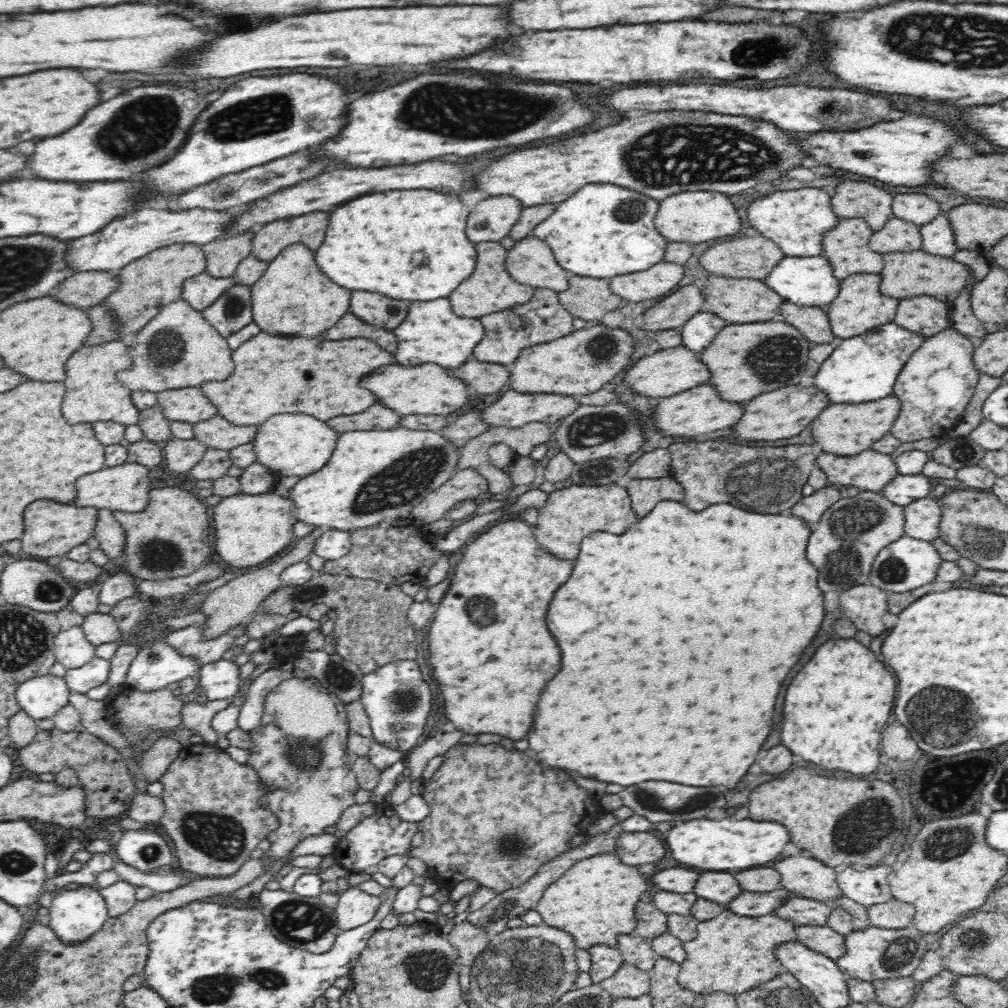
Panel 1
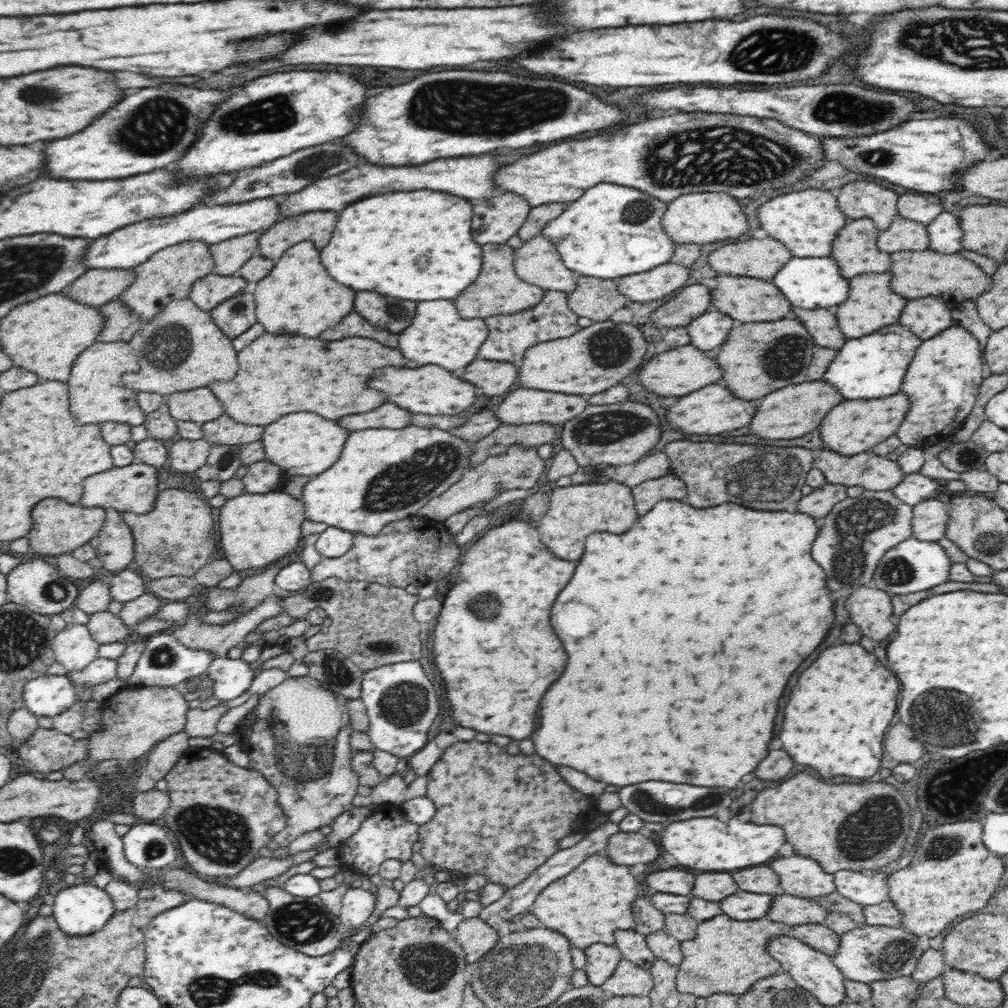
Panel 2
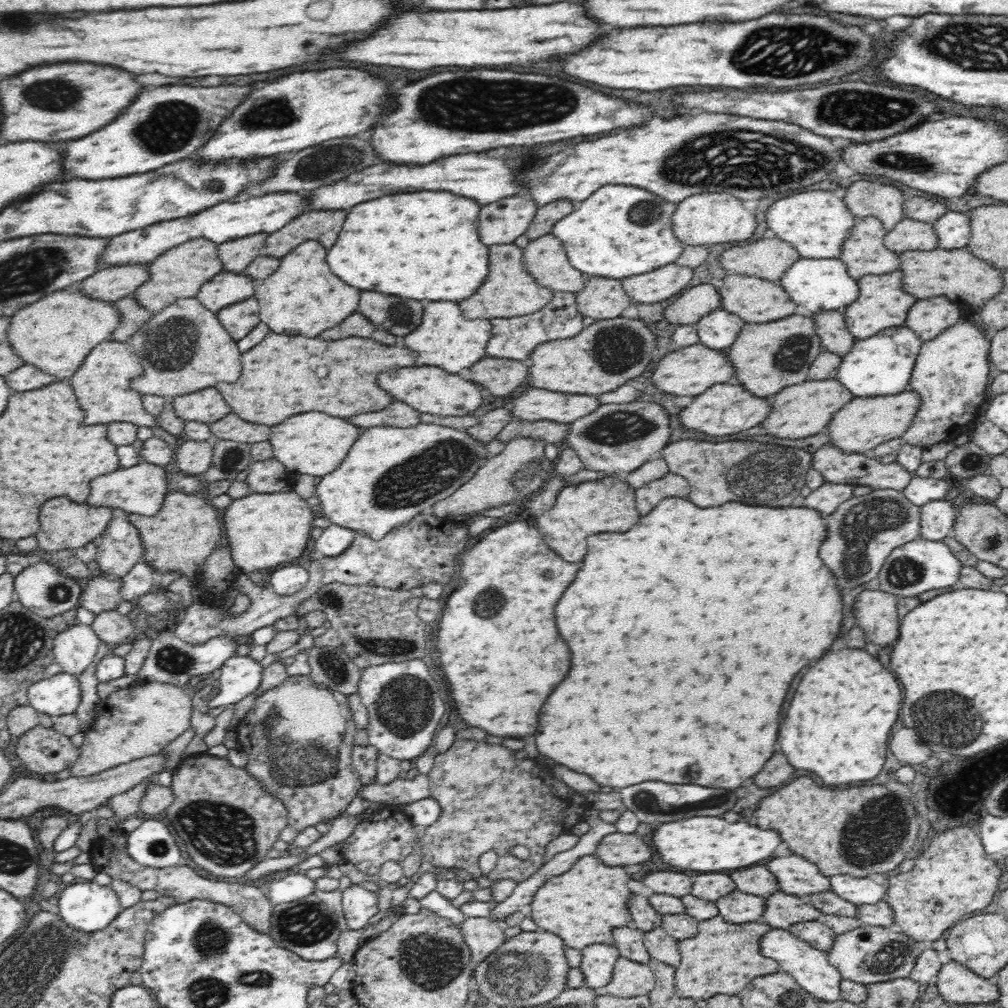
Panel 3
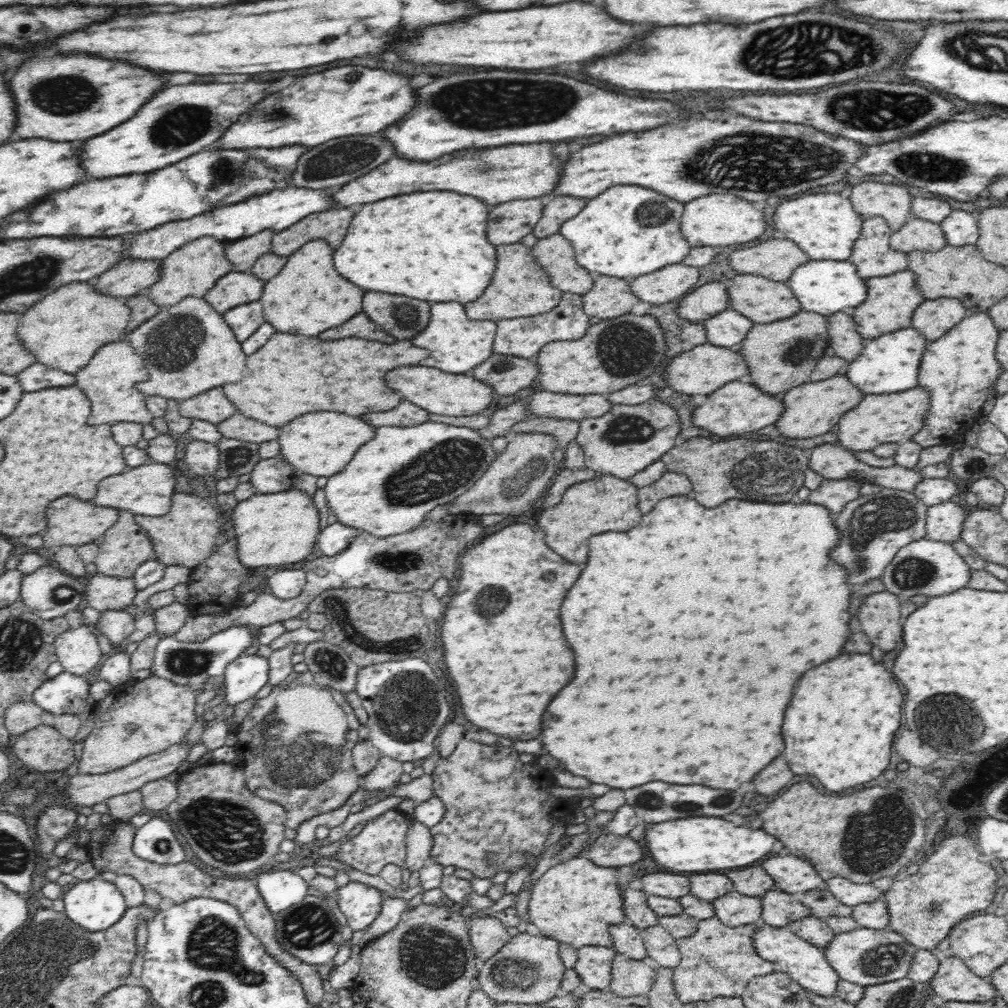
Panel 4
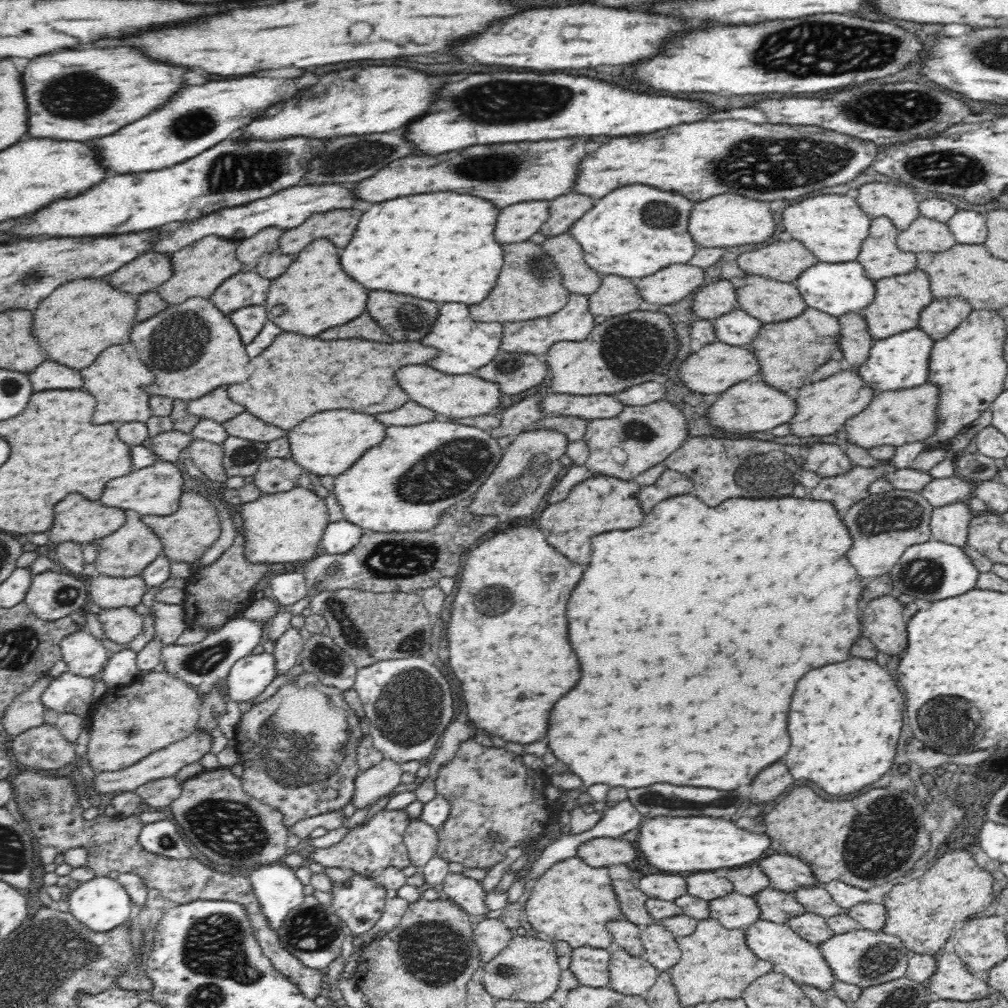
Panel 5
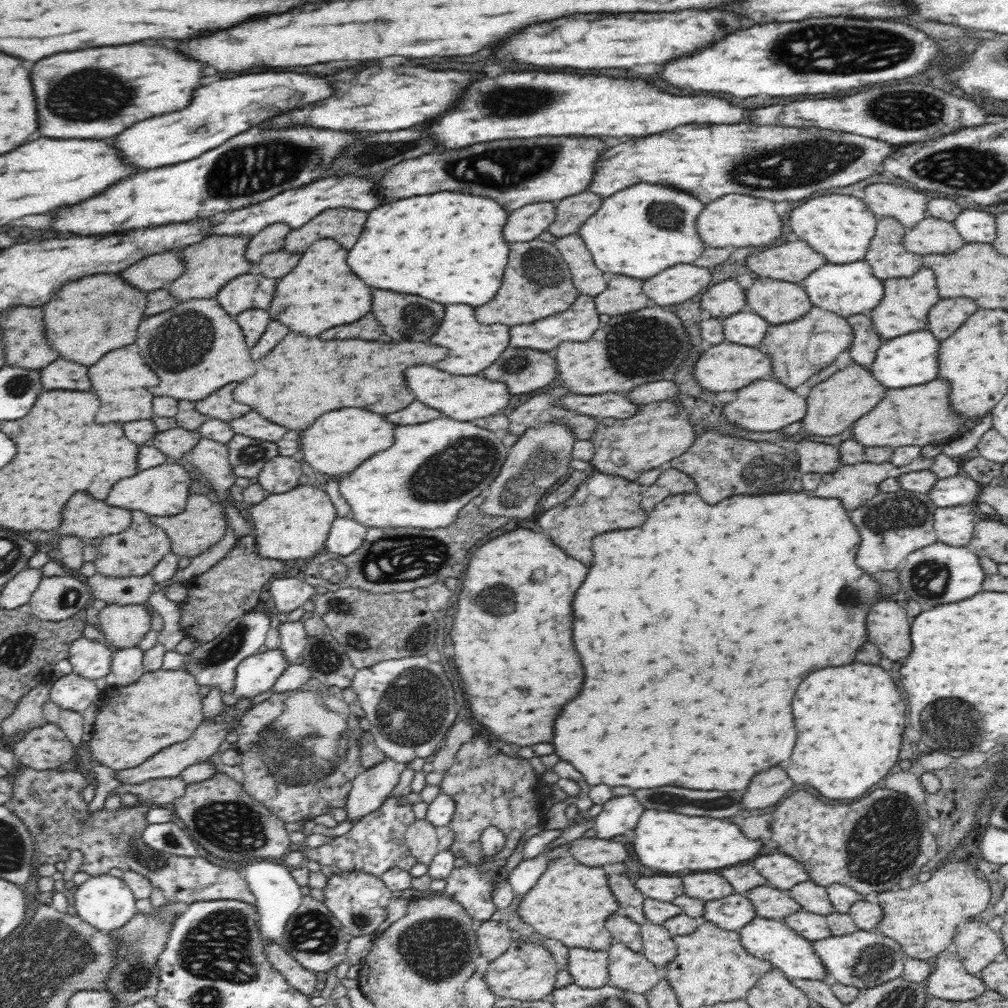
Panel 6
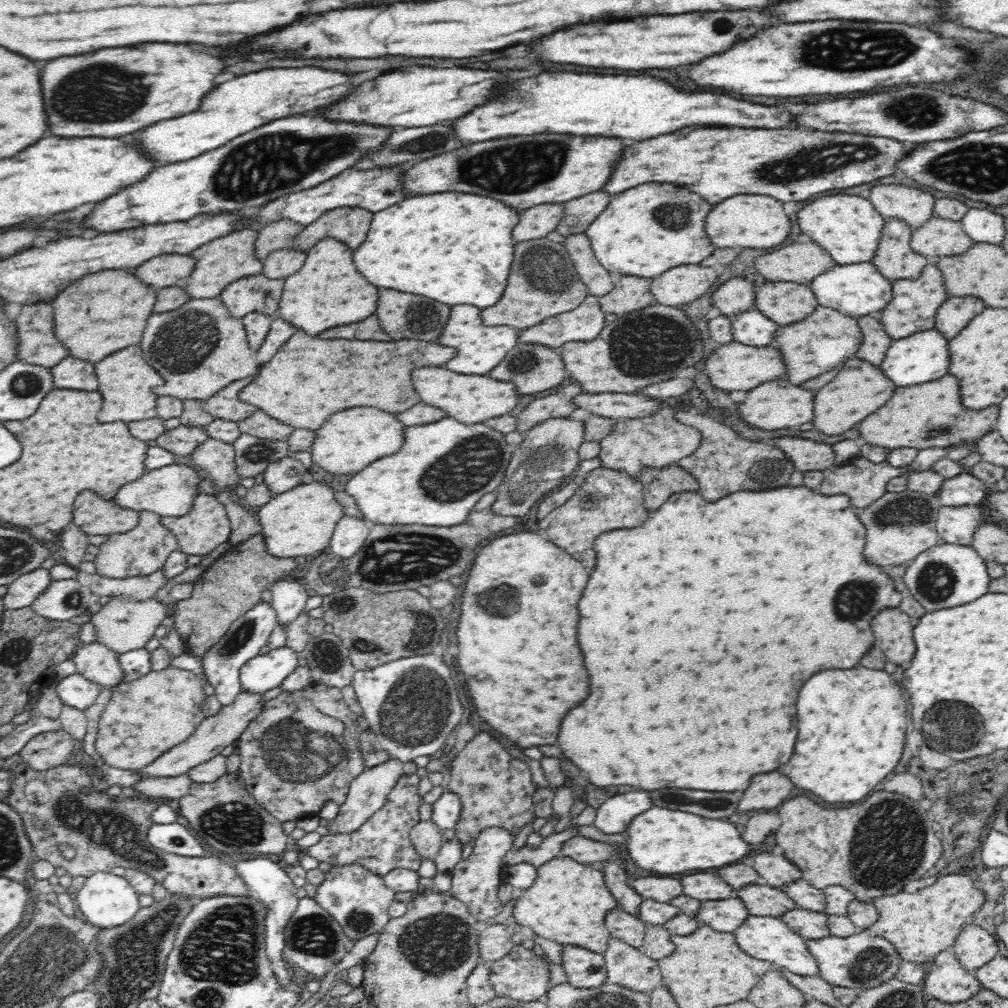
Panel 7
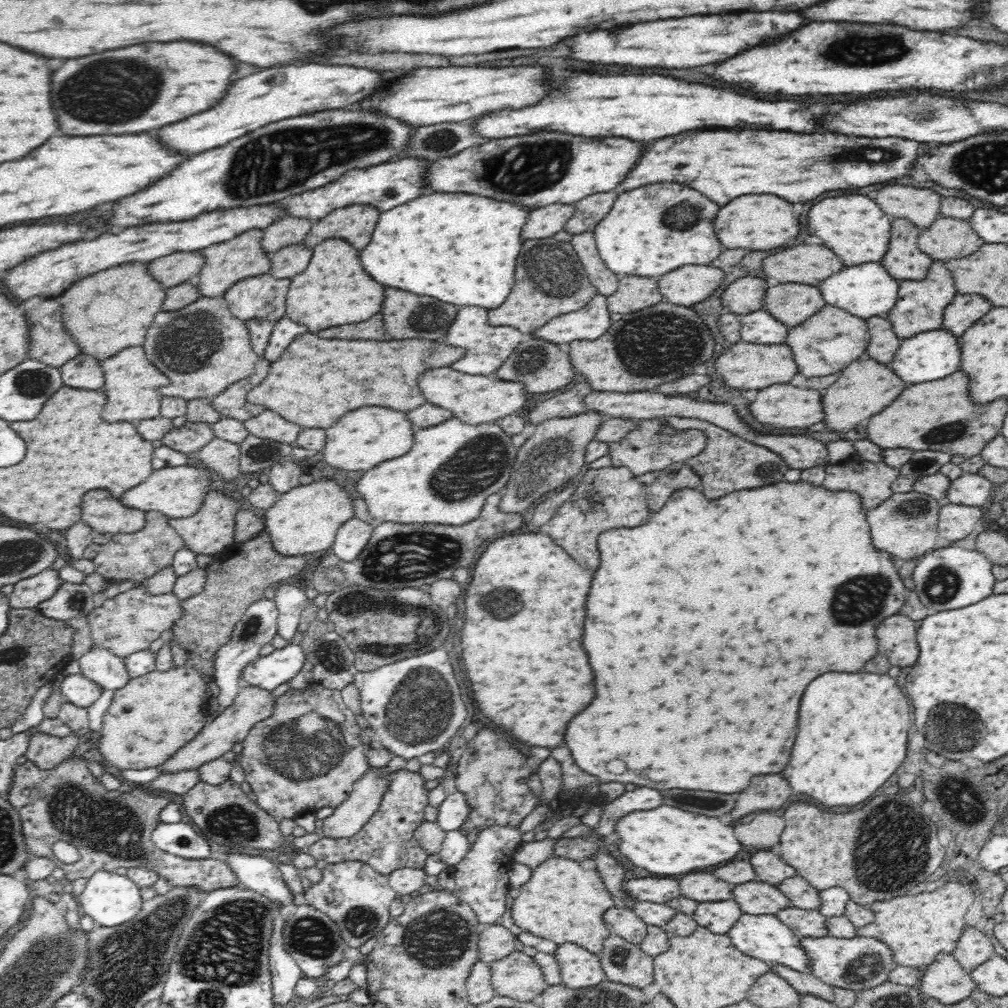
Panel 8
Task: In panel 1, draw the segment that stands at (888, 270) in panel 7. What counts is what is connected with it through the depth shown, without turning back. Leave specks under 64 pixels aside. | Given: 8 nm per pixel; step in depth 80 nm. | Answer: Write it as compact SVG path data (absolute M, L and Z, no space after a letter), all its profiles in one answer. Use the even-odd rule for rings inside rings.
M864 219L840 220L834 230L823 236L823 255L833 266L834 277L840 282L856 274L881 274L884 268L883 253L876 254L868 244L872 232L874 230L868 228L868 223Z

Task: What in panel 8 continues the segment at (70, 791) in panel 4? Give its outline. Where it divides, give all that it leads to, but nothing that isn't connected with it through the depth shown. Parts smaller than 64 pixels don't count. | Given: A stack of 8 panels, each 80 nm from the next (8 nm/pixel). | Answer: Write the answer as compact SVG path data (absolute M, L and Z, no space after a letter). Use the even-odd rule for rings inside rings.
M243 685L236 701L230 708L226 708L215 719L209 719L198 735L185 747L180 748L166 764L161 765L164 773L198 769L206 762L212 762L212 760L221 758L223 754L230 752L235 744L242 742L256 723L266 720L273 715L277 700L278 697L274 697L272 691L266 691L256 686Z

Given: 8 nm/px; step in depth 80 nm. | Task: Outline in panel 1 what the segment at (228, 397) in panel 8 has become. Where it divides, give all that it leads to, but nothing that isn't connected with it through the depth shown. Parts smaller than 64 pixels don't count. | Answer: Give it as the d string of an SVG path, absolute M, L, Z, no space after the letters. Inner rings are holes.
M198 387L179 388L158 393L159 405L168 421L195 423L214 418L216 406Z

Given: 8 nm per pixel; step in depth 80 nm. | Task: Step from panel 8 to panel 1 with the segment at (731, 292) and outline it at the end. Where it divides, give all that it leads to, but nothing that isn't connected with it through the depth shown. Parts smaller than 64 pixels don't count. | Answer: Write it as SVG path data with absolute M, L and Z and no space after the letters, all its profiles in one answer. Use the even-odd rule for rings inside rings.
M686 285L672 295L661 298L639 319L647 331L665 331L684 326L696 313L705 309L705 296L698 285Z

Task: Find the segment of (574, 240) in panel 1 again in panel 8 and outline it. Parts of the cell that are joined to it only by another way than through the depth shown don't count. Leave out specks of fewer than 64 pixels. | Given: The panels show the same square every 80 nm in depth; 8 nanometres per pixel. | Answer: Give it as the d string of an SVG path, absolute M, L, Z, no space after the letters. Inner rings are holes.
M648 184L644 188L634 188L618 196L608 216L593 230L596 246L605 265L617 276L631 275L658 279L684 264L709 265L726 250L716 238L713 225L714 216L720 210L720 206L710 202L704 194L682 184Z

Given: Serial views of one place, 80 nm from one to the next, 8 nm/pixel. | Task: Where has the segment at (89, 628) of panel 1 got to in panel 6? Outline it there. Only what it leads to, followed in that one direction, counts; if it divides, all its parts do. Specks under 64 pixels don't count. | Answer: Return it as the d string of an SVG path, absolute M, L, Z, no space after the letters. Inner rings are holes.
M149 603L107 604L97 615L98 630L117 650L136 648L151 631L154 612Z

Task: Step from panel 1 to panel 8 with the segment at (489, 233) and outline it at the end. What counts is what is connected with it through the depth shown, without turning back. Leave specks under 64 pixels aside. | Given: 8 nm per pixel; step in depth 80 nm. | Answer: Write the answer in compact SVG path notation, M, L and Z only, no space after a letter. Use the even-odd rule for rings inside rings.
M552 204L546 208L538 208L530 214L528 224L522 228L524 238L550 238L563 230L565 224L576 213L576 206L568 204Z

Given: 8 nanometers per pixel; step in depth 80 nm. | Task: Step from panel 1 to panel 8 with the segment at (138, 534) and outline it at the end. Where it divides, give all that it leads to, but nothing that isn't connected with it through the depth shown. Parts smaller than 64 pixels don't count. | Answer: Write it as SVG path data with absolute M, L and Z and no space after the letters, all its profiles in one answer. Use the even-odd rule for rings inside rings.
M211 491L206 495L203 505L195 515L188 518L168 519L170 526L184 538L185 546L199 554L220 554L235 542L235 516L240 509L248 507L244 500L232 498L222 491Z

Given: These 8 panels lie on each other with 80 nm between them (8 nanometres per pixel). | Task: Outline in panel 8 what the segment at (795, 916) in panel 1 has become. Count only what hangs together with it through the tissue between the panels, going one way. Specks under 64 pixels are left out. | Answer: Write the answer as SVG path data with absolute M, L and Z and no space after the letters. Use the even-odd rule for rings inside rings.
M765 882L740 884L734 888L732 898L746 914L775 915L778 910L791 906L790 900L783 896L775 885Z

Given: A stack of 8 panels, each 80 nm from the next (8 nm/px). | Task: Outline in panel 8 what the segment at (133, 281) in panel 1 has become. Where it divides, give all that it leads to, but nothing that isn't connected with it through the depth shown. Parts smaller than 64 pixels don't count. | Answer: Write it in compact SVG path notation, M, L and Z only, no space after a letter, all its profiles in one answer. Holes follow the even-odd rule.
M254 229L239 234L234 240L213 244L211 247L201 250L206 257L206 262L194 281L203 296L224 295L230 287L240 280L267 274L271 267L271 257L270 254L264 252L264 247L260 242L262 239L263 229Z

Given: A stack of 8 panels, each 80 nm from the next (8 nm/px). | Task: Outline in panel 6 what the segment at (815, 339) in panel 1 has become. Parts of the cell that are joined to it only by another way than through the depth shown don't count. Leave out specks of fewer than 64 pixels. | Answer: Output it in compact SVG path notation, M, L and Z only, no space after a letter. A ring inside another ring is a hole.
M869 314L852 315L847 317L847 321L854 333L853 343L849 348L852 360L861 366L871 366L884 339L878 334Z

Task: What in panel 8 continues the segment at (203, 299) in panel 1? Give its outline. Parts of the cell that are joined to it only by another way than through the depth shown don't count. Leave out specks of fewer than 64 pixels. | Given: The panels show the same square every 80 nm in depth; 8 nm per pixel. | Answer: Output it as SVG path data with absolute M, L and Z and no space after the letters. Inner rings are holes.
M269 273L240 280L225 292L230 312L240 320L264 319L276 322L286 316L286 302L292 284L290 279L272 277Z

